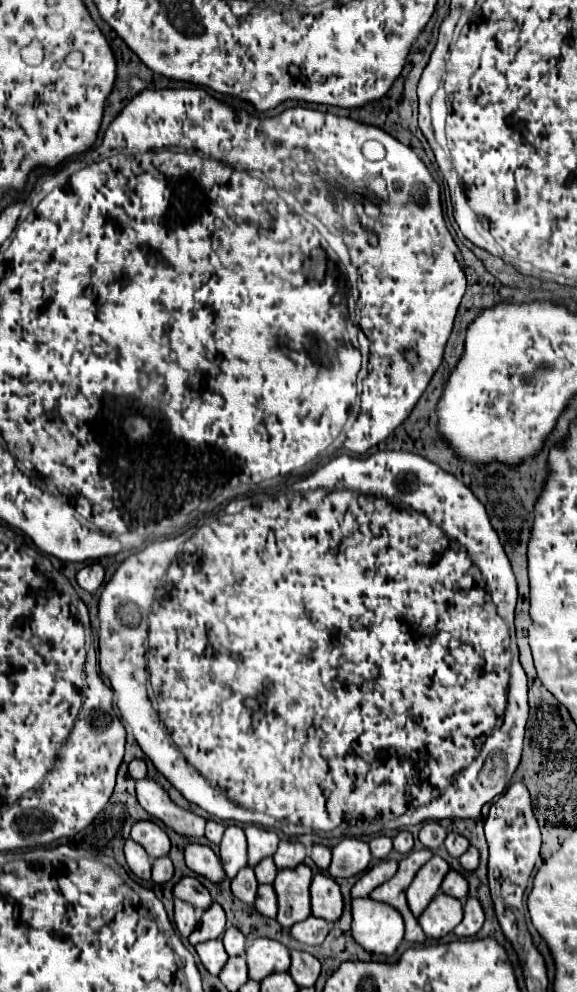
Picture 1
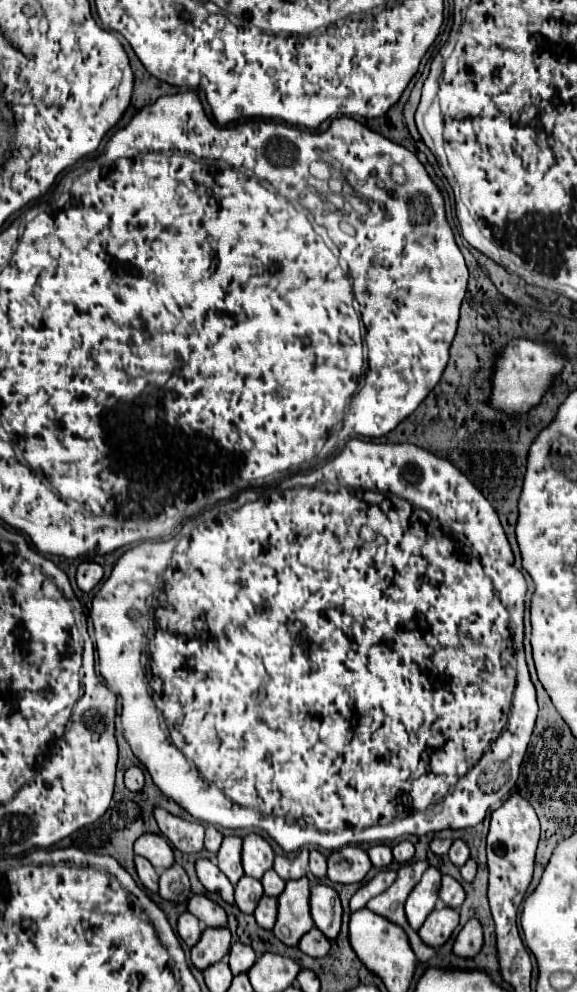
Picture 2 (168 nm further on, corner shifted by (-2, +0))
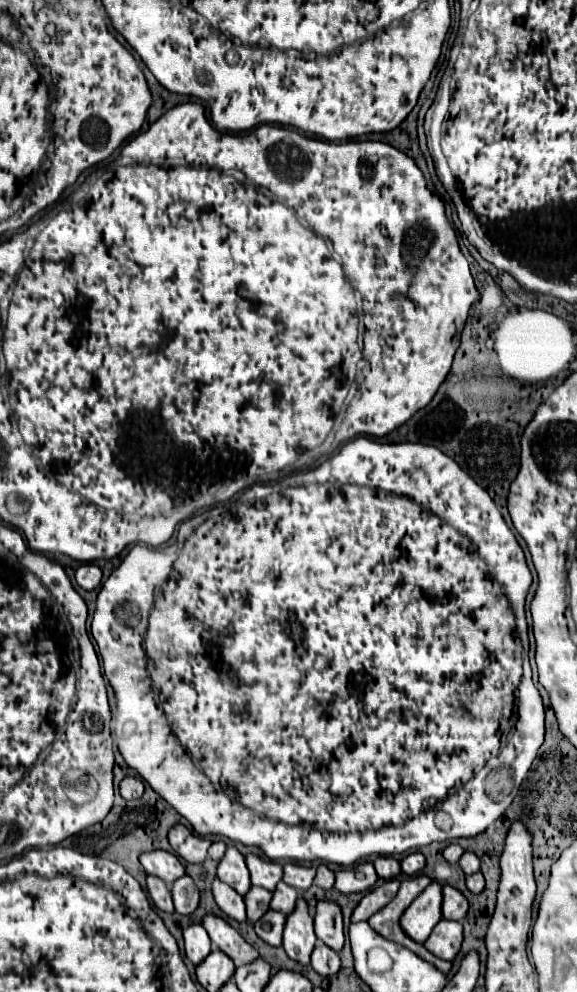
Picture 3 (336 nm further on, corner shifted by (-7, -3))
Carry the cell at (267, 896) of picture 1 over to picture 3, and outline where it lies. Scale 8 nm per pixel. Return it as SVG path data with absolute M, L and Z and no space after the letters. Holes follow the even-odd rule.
M269 910L261 916L261 920L255 922L255 932L259 938L269 942L271 946L281 946L281 934L285 926L285 914Z

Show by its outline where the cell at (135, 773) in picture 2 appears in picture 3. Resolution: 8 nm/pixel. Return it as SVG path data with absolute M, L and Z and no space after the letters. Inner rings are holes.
M125 778L125 780L121 782L119 790L121 790L121 796L123 796L125 800L135 800L135 798L141 798L141 796L143 796L145 786L143 786L143 782L141 782L139 778Z

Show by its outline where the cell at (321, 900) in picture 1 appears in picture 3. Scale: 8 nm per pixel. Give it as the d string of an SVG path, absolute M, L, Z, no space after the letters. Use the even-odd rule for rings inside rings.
M319 900L315 910L315 934L333 950L343 948L343 914L337 902Z

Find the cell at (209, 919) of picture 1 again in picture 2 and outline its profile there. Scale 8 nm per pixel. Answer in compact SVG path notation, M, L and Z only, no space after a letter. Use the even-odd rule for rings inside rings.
M206 929L200 941L192 947L192 963L196 969L204 971L210 965L222 961L230 951L230 931L228 929Z

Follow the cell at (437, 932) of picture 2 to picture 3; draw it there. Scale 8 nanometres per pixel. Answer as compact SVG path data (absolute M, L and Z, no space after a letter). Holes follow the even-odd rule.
M439 920L439 924L433 928L431 936L425 940L423 946L443 960L453 960L461 948L461 940L463 940L463 926L459 922Z

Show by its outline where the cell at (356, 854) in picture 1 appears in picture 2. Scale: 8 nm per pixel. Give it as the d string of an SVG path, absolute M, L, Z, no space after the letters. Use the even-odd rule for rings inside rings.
M342 847L328 857L328 877L334 883L360 883L370 871L372 863L362 847Z

